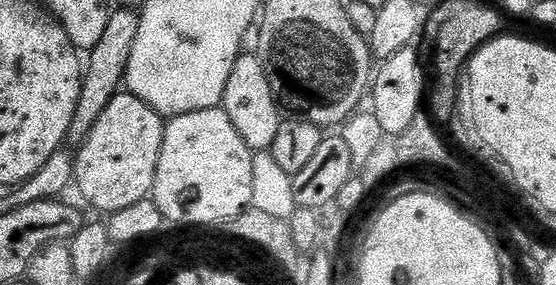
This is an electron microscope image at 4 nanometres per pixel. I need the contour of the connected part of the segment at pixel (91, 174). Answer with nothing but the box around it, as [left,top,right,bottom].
[74,91,166,215]

